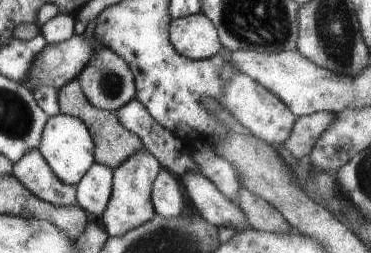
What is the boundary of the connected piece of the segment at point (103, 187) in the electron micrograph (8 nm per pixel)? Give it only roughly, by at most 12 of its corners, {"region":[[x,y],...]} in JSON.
{"region":[[94,162],[77,187],[93,219],[110,205],[114,169]]}

